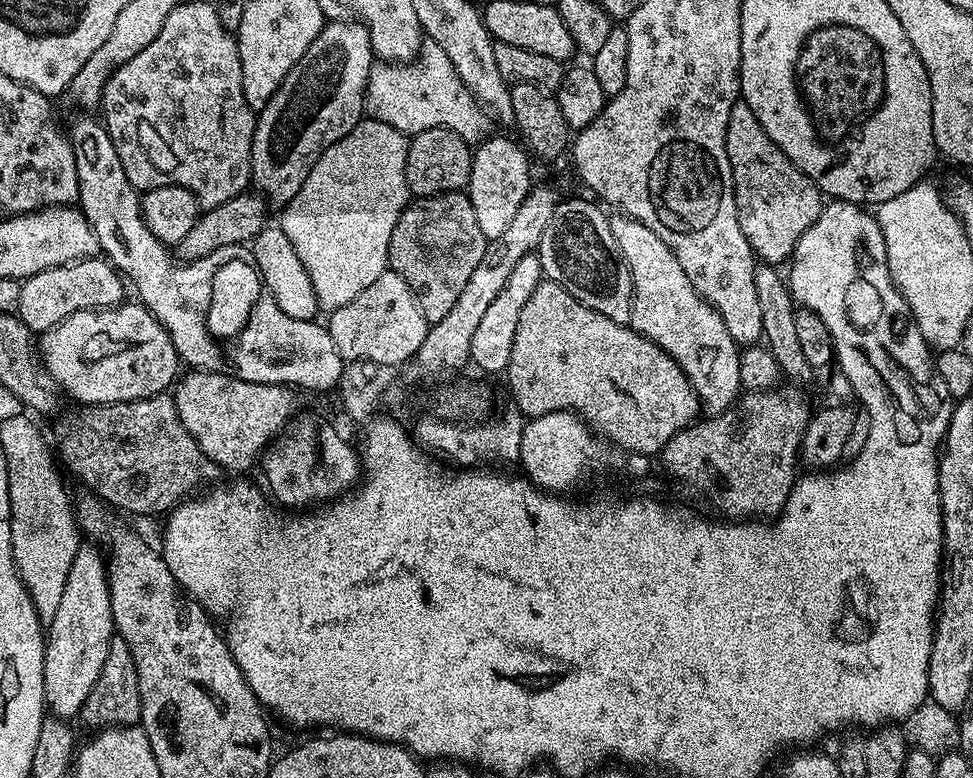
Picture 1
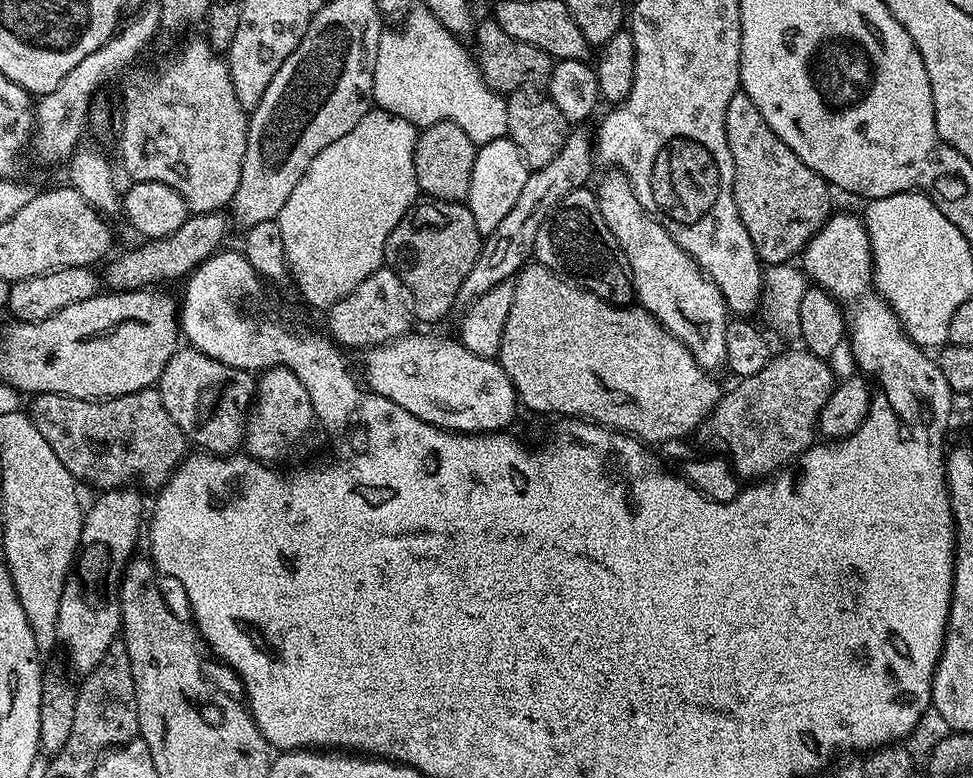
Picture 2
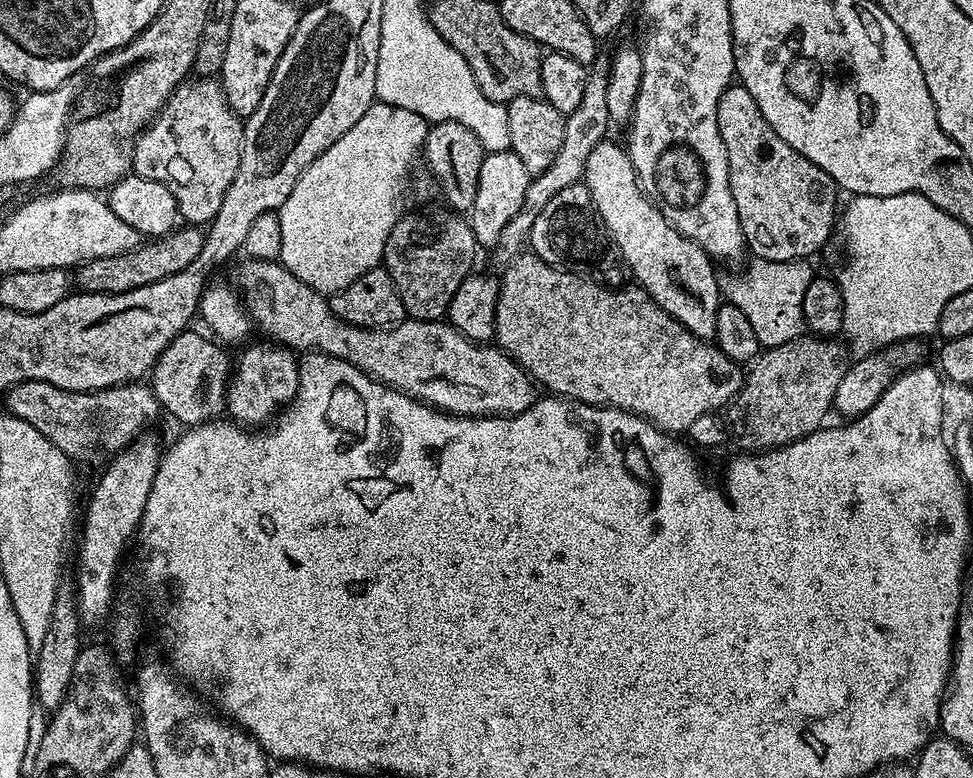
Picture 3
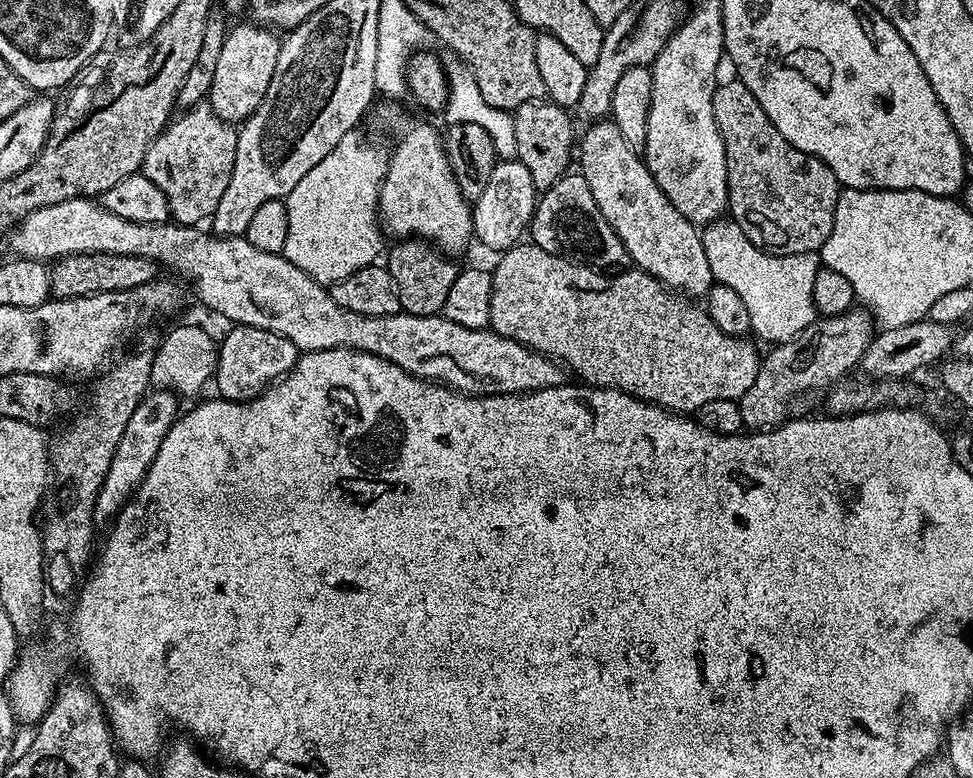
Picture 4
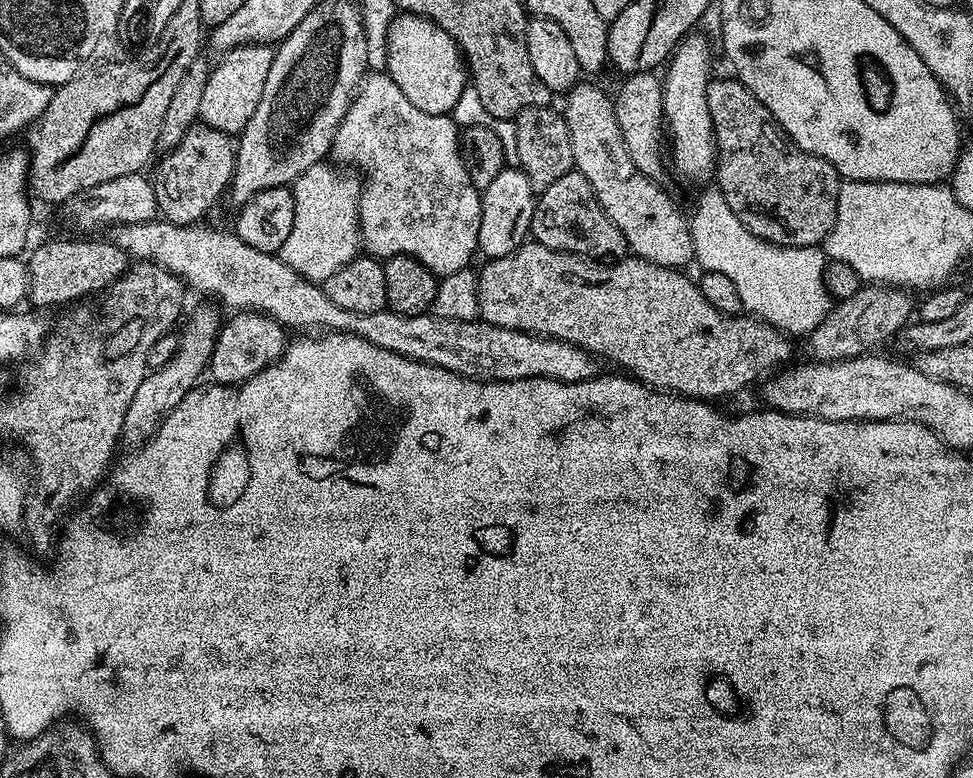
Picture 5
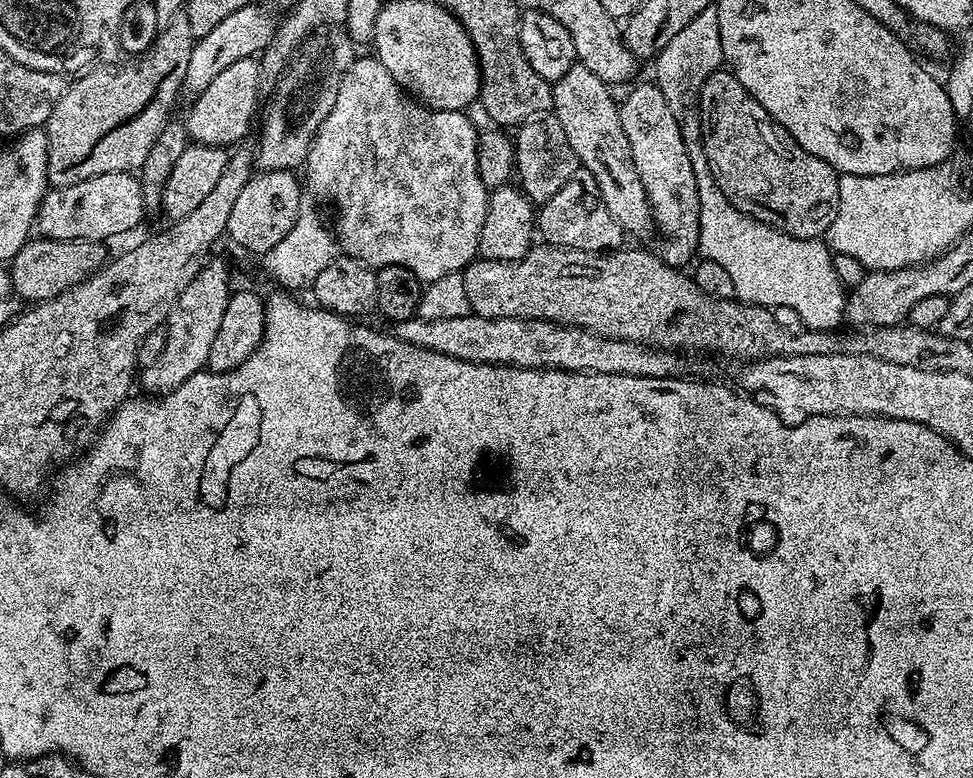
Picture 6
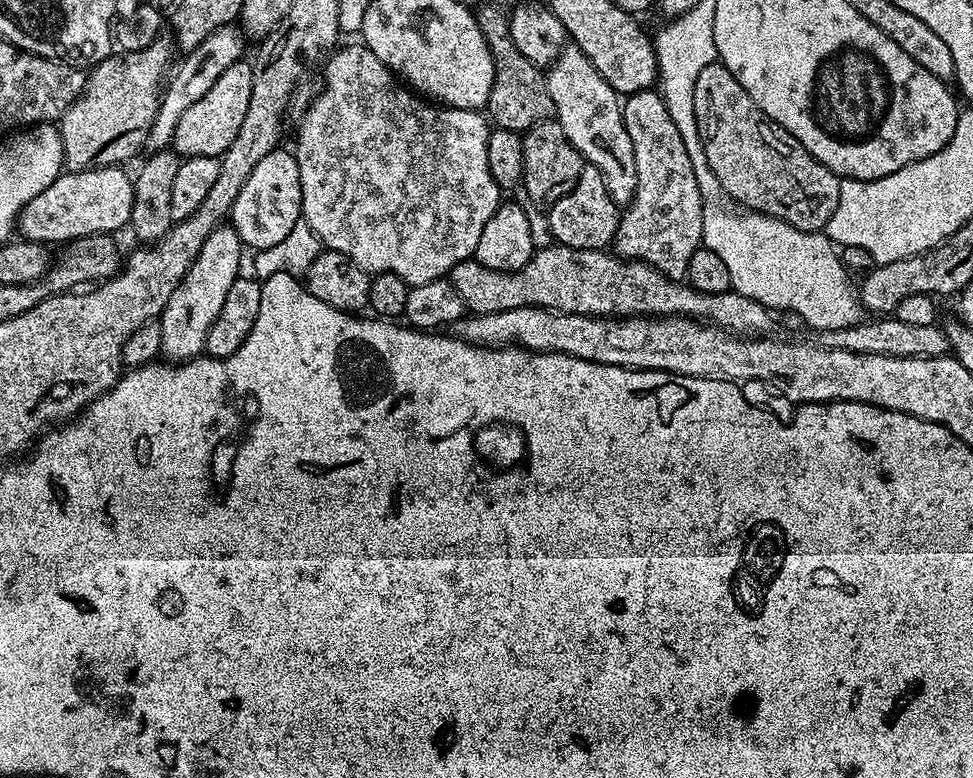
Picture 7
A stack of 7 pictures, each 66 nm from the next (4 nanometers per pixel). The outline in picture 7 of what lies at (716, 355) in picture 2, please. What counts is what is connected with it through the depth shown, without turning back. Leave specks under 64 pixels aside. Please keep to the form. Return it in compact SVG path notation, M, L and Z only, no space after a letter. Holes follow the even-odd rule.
M569 43L556 53L546 72L548 93L556 103L555 119L559 120L566 138L580 151L585 161L593 164L606 182L610 198L621 206L627 205L636 189L636 163L630 134L626 134L624 114L618 93L598 74L598 70L582 54L576 44Z

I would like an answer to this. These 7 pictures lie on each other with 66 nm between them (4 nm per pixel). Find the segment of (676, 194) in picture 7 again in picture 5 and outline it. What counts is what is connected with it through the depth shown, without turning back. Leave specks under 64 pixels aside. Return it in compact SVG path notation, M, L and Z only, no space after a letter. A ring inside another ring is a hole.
M655 71L634 72L623 77L624 85L620 93L614 96L616 105L616 121L618 130L622 130L622 138L626 142L626 150L630 158L634 158L634 166L642 170L642 174L653 178L666 168L666 125L664 122L664 85Z

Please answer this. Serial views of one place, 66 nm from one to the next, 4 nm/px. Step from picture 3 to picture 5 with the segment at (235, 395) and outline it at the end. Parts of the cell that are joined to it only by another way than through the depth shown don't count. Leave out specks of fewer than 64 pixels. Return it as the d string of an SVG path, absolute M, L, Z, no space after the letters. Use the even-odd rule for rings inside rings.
M236 310L232 316L220 325L220 332L216 335L216 345L212 351L212 361L208 363L211 379L217 384L231 384L233 386L244 383L252 376L257 376L262 369L276 363L286 347L285 329L276 320L270 319L262 312Z

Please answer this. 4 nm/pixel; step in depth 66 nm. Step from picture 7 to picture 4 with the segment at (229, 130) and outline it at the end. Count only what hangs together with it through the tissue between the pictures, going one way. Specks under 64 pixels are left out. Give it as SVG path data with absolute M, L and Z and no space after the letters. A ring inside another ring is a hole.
M255 22L233 23L222 42L222 54L214 70L214 82L208 91L207 103L218 118L229 122L245 122L266 98L274 68L278 63L281 37L273 29Z

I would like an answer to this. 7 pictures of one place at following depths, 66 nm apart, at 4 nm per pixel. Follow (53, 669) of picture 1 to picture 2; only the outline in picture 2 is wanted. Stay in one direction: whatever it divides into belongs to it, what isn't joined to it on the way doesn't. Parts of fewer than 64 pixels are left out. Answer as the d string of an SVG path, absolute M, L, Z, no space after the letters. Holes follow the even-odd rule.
M135 487L109 488L101 491L100 496L92 505L87 505L84 512L84 525L81 530L81 540L77 546L75 560L68 572L65 586L62 590L61 606L58 608L57 636L59 647L64 647L68 655L68 664L79 674L94 670L94 666L102 660L110 650L110 646L121 635L120 626L120 577L129 560L133 559L136 539L142 536L140 523L146 520L146 504L135 492Z

